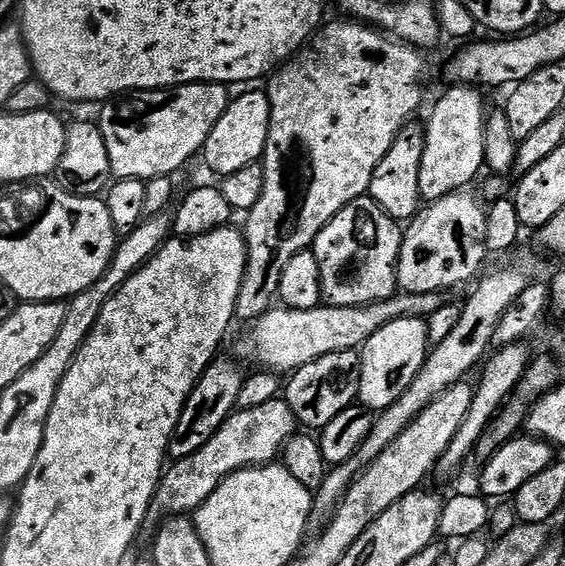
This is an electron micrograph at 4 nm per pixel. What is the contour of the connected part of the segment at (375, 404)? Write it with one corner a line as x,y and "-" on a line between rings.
422,317
397,319
391,323
385,323
380,329
376,329
376,333
372,333
372,337
368,337
368,341
362,344
360,348
362,360
359,363
357,360
356,363
356,370
358,372
356,399
359,399
368,410
374,411
373,413
381,413
390,408
393,403
399,403
406,390
412,385
412,381
416,381
422,366
426,364
426,356
431,347
427,320

